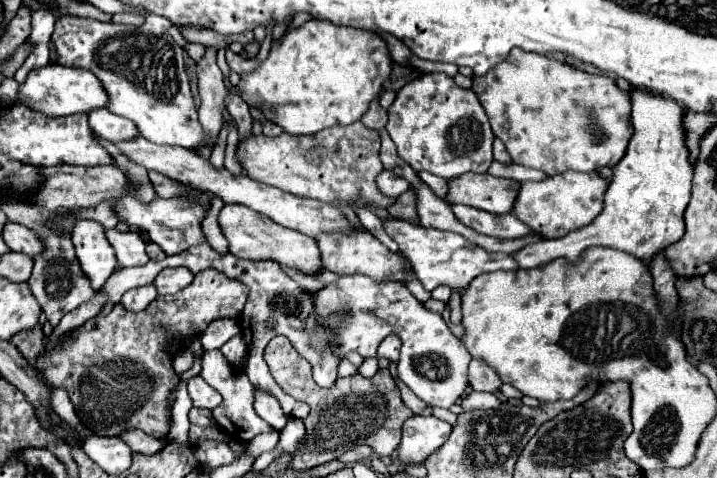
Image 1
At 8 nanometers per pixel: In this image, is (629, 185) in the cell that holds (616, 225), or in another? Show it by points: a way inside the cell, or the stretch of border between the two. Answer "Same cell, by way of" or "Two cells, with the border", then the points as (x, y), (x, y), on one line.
Same cell, by way of (623, 204)

